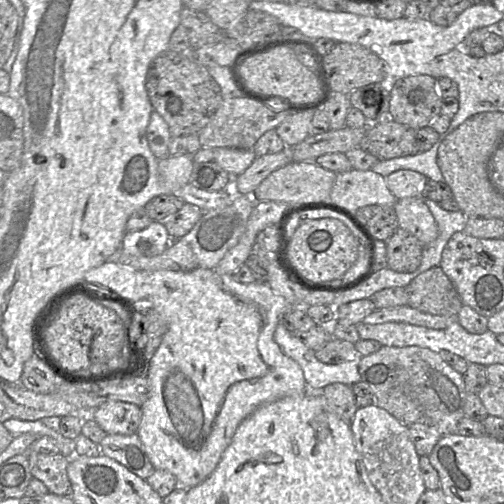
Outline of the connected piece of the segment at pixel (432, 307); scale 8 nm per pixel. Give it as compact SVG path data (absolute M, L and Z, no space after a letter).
M440 266L417 275L405 287L408 305L424 313L457 316L462 301Z

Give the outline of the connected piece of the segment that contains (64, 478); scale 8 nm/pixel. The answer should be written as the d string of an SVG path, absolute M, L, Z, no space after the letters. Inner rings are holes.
M26 453L33 478L42 481L49 493L72 498L72 485L68 477L69 459L59 454Z

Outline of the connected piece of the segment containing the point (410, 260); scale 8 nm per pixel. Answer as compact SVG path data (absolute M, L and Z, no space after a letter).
M398 227L385 244L388 268L408 273L415 271L420 265L423 245L408 231Z

